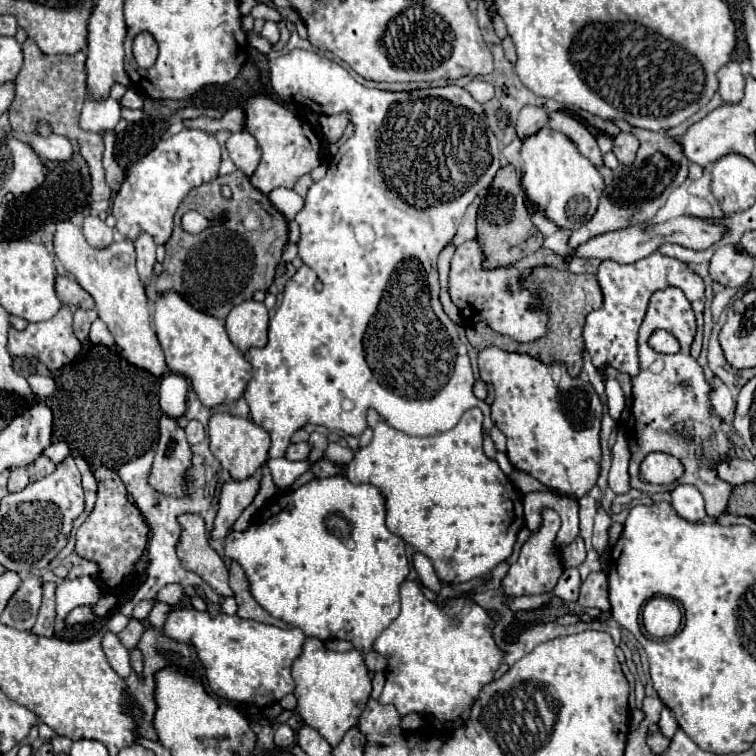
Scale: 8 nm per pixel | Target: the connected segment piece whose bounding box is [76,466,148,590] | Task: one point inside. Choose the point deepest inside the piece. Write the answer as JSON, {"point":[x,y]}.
{"point":[114,536]}

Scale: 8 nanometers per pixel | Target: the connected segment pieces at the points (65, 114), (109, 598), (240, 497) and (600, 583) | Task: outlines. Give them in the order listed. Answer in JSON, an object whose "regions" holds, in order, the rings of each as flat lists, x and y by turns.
{"regions":[[[28,38,22,44,22,52,24,52,24,66,20,70,20,74,14,80,16,86,16,96,8,108,8,118,10,118,10,126,14,132,20,134,30,134,36,132,38,122,48,122,54,134,66,136,68,140,76,142,78,146,78,154,88,162,90,168,90,199,91,207,98,212,108,211,110,207,110,199,112,190,108,188,106,180,104,180,104,168,102,168,102,152,104,152,104,142,100,134,92,134,92,132,84,132,78,126,78,118,80,118,80,110,86,102,86,54,78,52,74,56,66,56,66,54,58,54,58,56,48,56,42,54,36,46,36,42,32,38]],[[106,592,106,594,98,600,98,606,94,606,92,610,94,610,94,614,98,614,98,616,106,616,106,614,116,606,116,602,116,596,110,594,110,592]],[[254,476,240,482,230,480,222,486,220,504,214,518,214,528,210,530,210,538,224,538,228,534,228,530,242,514,242,510,254,500,258,488,260,488,260,482]],[[592,572,580,586,580,598,578,604,582,608,600,608,604,612,610,610,608,600,608,576,606,572]]]}

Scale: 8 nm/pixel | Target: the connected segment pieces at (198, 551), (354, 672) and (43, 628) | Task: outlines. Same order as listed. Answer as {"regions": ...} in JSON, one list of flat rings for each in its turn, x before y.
{"regions":[[[180,514,178,522,182,526,180,540,176,544,176,554,182,566,196,572,210,588,220,596,232,596,228,586,228,570,222,558,210,548,205,521,200,514]],[[306,638,302,654,292,664,292,678,297,700,296,712,304,718,308,726,318,730,332,746,336,746,344,732,358,724,360,712,370,696,370,672,358,650,332,652,326,650,324,642,318,638]],[[42,582,42,588,44,588,44,598,42,598,38,620,36,620,36,626,32,628,32,632,40,634,40,636,52,636,54,624,56,624,56,612,54,612,56,584,54,582]]]}

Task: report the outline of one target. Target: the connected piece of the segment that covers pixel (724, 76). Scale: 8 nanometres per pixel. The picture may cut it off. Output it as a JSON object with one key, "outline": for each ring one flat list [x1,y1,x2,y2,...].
{"outline":[[728,62,724,68,718,70,718,82,720,82,720,96,724,104,738,104,744,96,744,76,740,72,738,62]]}

